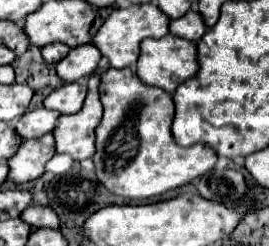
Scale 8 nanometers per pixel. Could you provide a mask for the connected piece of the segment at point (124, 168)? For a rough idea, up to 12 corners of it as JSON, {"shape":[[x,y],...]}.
{"shape":[[105,70],[93,156],[111,194],[151,198],[215,166],[175,142],[173,96]]}

